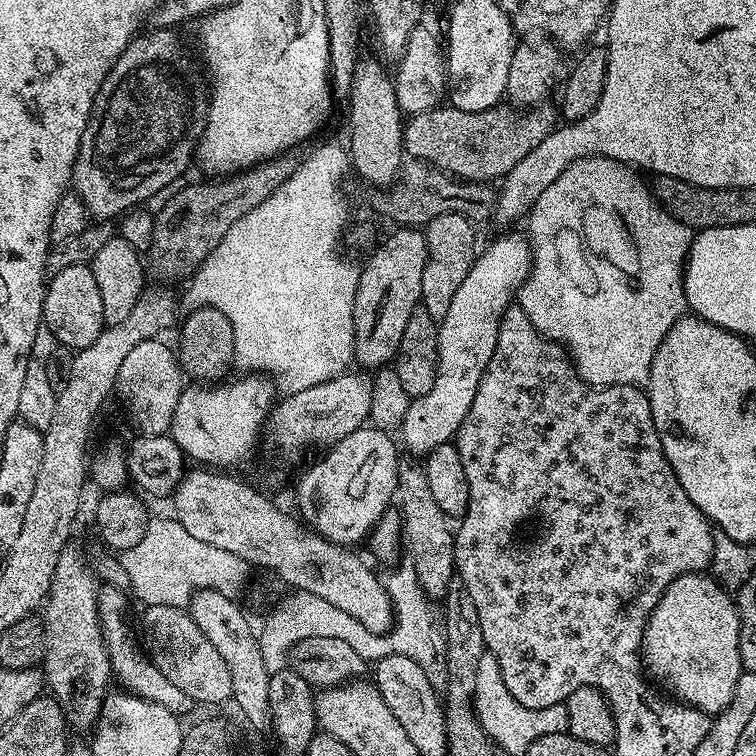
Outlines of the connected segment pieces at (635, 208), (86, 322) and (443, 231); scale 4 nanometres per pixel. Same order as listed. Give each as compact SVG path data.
M587 156L571 164L562 174L558 174L558 178L550 182L546 190L542 190L542 198L534 202L531 212L526 217L526 235L528 245L532 248L532 269L528 271L528 279L518 293L518 307L527 314L530 322L547 340L563 345L576 373L593 388L609 388L611 384L647 385L650 366L654 362L658 346L662 346L662 338L666 338L670 326L674 326L674 322L680 319L686 308L684 262L688 259L694 232L660 205L646 180L644 184L643 178L645 179L637 169L622 163L621 160L611 160L605 156Z
M89 265L69 266L62 270L62 274L47 281L42 324L54 334L57 345L73 350L90 346L90 342L94 342L98 334L104 331L106 325L102 318L102 297Z
M442 214L430 223L423 225L422 231L426 238L426 270L422 270L422 294L419 307L430 313L430 318L440 321L446 318L450 310L450 302L458 286L462 286L466 274L470 274L470 266L476 261L477 225L471 220L462 218L462 214Z

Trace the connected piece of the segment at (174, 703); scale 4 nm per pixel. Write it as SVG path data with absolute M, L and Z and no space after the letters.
M111 586L101 587L100 625L104 631L104 641L115 683L120 683L117 685L123 691L131 692L132 695L148 702L154 702L158 706L166 706L166 710L175 712L177 717L184 718L184 715L194 708L194 702L190 698L190 694L182 694L182 690L178 690L178 686L174 686L174 682L169 682L166 674L162 674L162 670L155 668L151 660L144 655L144 649L133 625L132 628L128 625L127 599L129 600L129 597L121 589Z

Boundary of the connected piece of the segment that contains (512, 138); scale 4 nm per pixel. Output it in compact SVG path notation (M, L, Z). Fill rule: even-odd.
M451 106L431 108L422 114L407 117L404 122L404 150L413 160L425 160L453 178L499 181L554 127L552 112L545 106L527 110L497 106L481 112L467 112Z

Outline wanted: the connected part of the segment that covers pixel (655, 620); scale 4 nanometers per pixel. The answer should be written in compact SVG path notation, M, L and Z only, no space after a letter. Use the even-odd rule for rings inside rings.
M691 572L670 582L648 619L642 664L647 675L657 685L665 684L679 703L709 714L726 710L726 706L730 706L730 698L734 698L734 686L744 671L740 657L740 609L727 588L704 572Z

